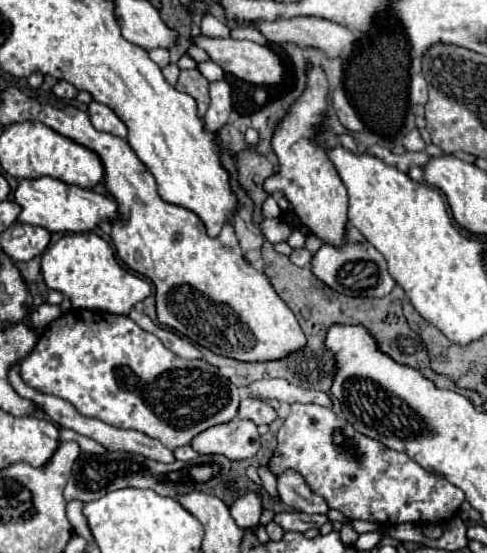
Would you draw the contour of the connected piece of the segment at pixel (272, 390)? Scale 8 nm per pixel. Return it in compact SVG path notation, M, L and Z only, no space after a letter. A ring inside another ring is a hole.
M261 379L261 381L253 381L247 389L249 389L249 393L253 397L263 399L263 401L277 399L277 401L285 401L285 403L315 403L315 405L331 407L331 399L329 399L327 393L303 389L299 385L289 383L287 379Z

